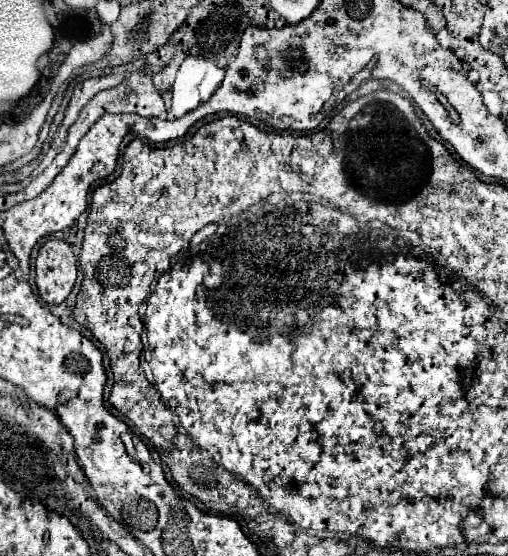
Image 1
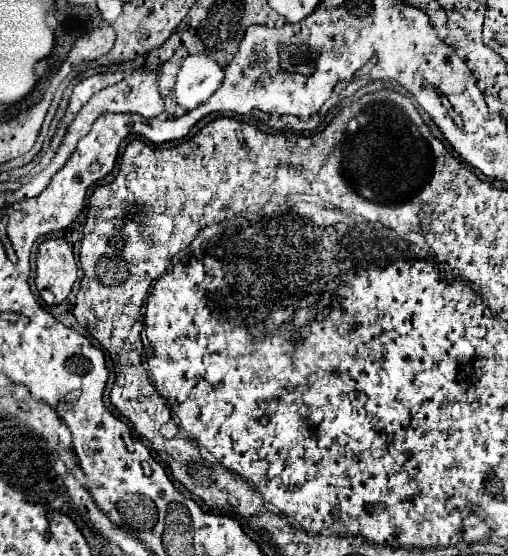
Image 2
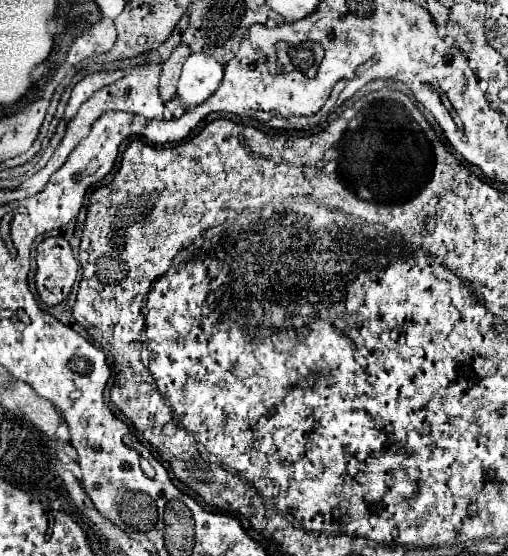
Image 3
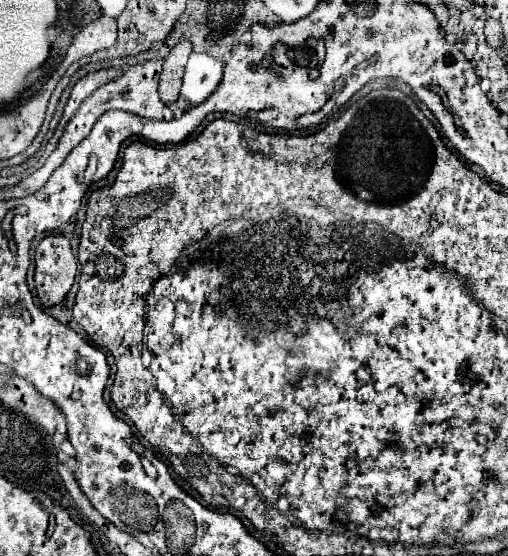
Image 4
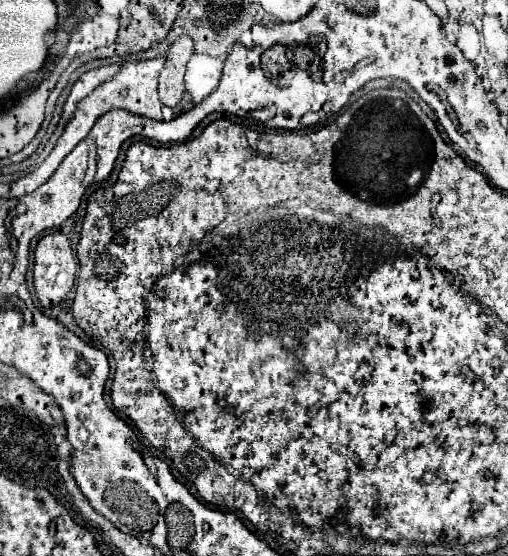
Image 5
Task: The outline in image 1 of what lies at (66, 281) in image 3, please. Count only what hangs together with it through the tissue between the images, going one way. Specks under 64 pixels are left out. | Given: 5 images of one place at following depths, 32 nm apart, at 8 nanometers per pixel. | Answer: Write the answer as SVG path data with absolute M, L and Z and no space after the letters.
M48 240L36 256L36 286L46 304L62 304L76 282L76 258L64 240Z

